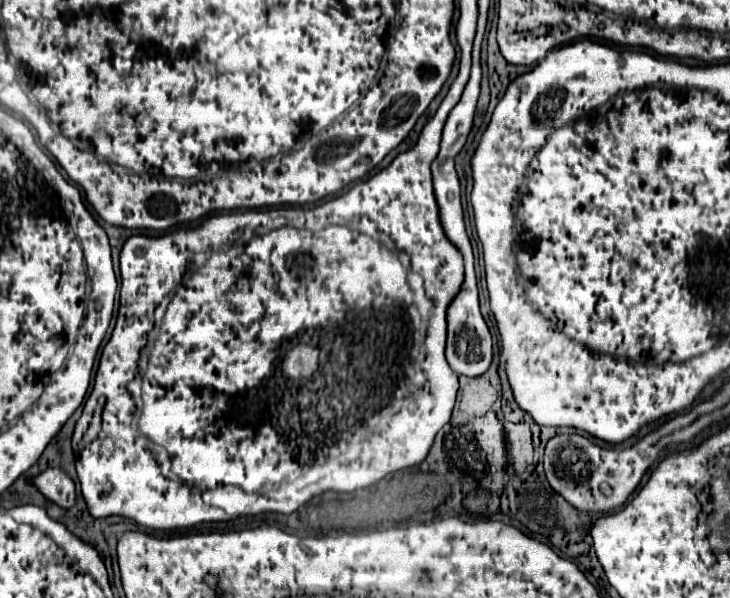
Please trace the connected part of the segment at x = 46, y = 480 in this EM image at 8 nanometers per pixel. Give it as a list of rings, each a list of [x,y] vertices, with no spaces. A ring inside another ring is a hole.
[[[49,468],[33,482],[45,498],[53,500],[61,508],[71,508],[75,504],[75,482],[61,468]]]

